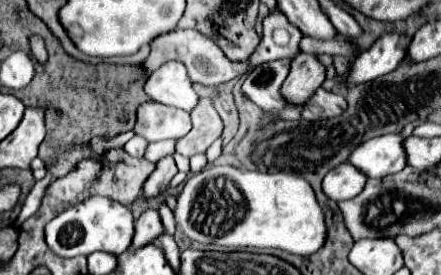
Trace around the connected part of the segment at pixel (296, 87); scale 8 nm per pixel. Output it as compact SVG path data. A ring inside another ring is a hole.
M297 54L291 62L291 72L281 88L283 96L291 104L305 104L309 96L325 82L327 68L315 54Z

